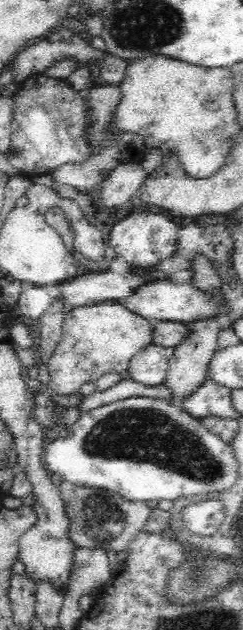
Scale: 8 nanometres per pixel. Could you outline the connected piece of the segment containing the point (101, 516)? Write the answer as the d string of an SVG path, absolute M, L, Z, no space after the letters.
M50 473L52 482L59 488L67 513L70 519L70 538L77 548L105 548L111 547L109 543L119 539L122 528L133 527L133 539L139 531L143 530L145 522L149 519L149 507L141 501L129 501L118 493L105 488L79 487L67 481L62 475Z

